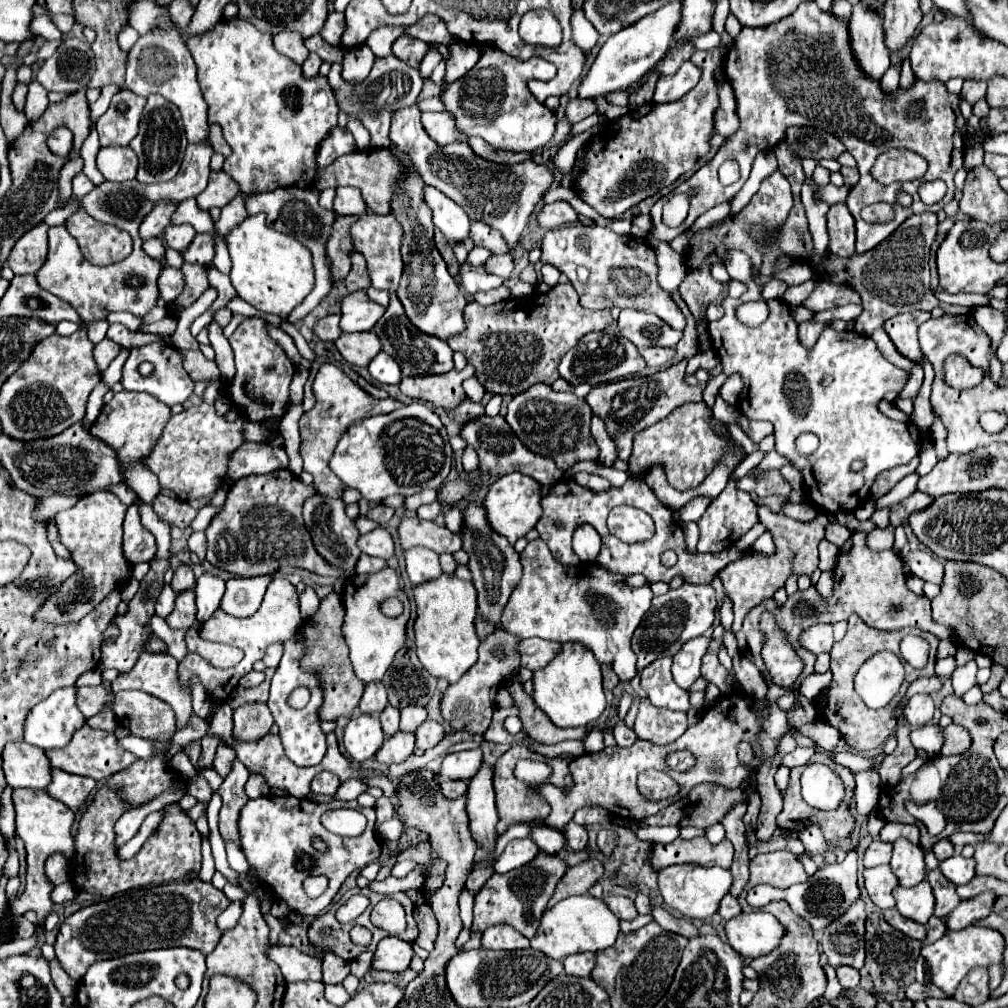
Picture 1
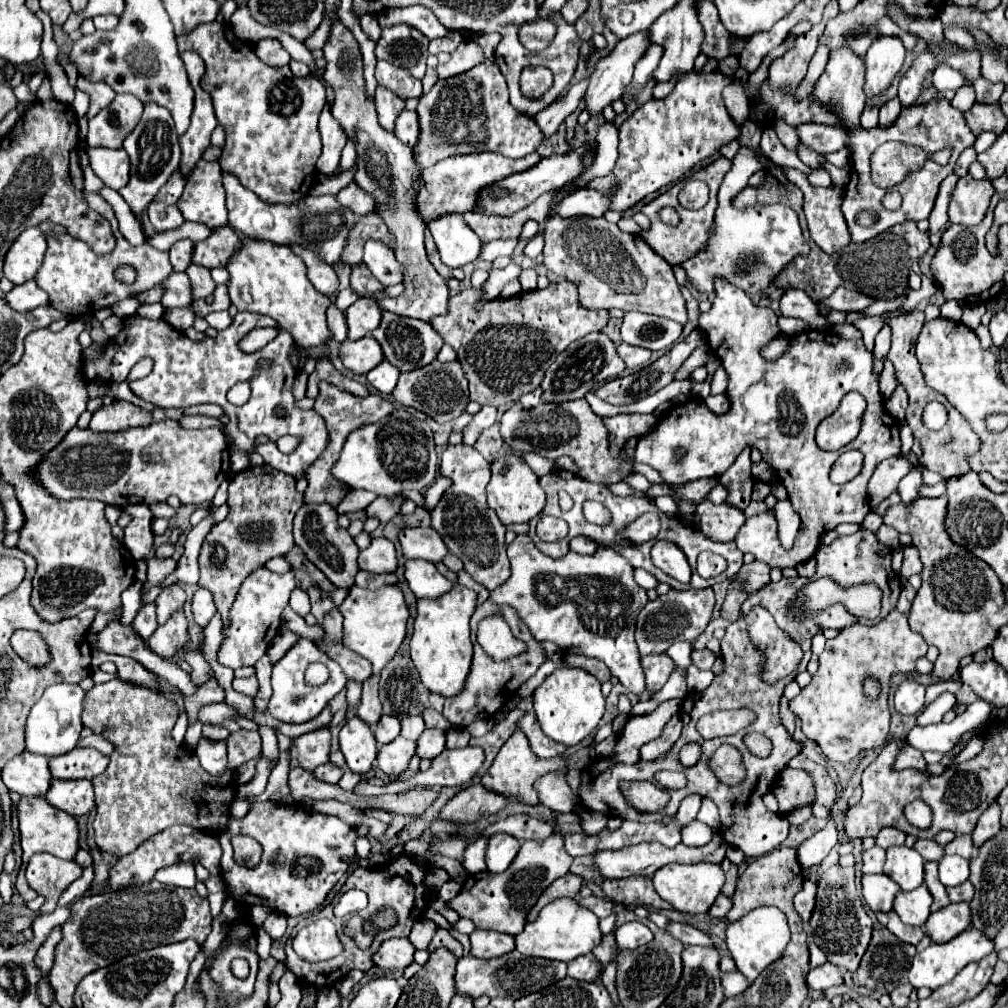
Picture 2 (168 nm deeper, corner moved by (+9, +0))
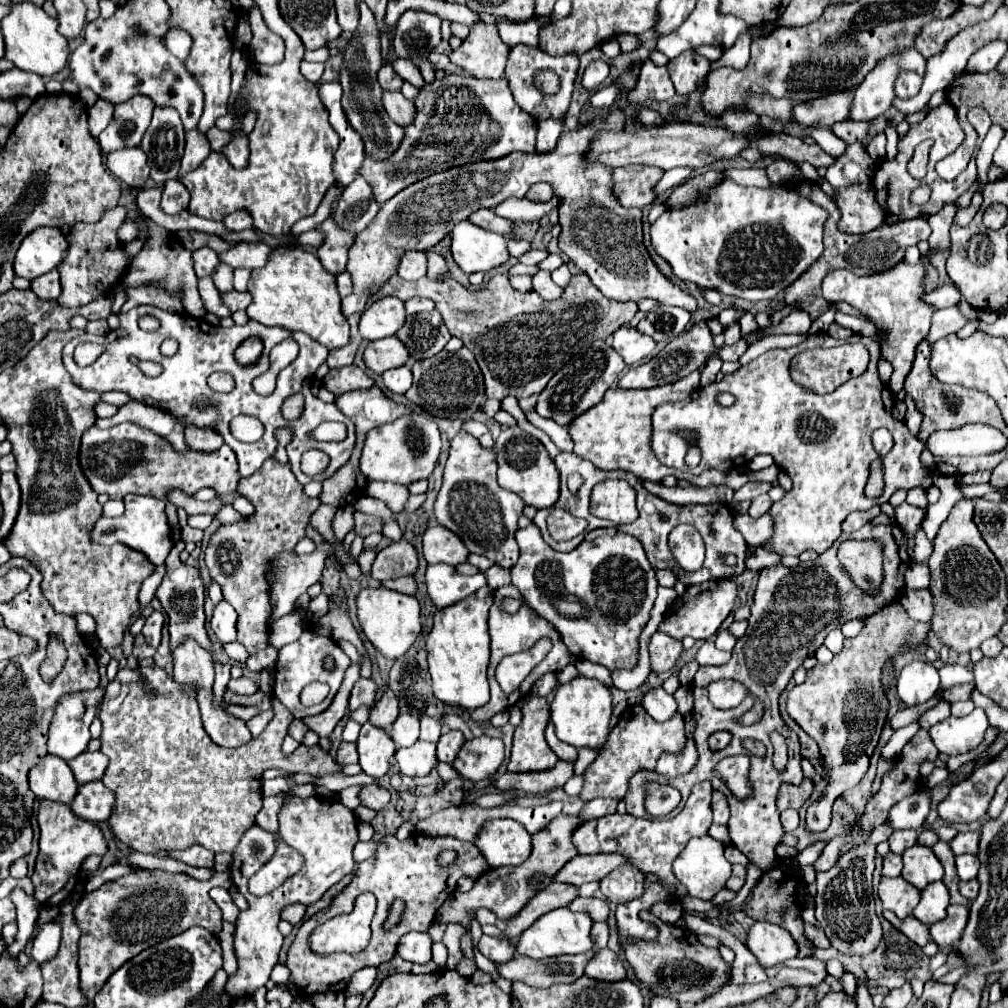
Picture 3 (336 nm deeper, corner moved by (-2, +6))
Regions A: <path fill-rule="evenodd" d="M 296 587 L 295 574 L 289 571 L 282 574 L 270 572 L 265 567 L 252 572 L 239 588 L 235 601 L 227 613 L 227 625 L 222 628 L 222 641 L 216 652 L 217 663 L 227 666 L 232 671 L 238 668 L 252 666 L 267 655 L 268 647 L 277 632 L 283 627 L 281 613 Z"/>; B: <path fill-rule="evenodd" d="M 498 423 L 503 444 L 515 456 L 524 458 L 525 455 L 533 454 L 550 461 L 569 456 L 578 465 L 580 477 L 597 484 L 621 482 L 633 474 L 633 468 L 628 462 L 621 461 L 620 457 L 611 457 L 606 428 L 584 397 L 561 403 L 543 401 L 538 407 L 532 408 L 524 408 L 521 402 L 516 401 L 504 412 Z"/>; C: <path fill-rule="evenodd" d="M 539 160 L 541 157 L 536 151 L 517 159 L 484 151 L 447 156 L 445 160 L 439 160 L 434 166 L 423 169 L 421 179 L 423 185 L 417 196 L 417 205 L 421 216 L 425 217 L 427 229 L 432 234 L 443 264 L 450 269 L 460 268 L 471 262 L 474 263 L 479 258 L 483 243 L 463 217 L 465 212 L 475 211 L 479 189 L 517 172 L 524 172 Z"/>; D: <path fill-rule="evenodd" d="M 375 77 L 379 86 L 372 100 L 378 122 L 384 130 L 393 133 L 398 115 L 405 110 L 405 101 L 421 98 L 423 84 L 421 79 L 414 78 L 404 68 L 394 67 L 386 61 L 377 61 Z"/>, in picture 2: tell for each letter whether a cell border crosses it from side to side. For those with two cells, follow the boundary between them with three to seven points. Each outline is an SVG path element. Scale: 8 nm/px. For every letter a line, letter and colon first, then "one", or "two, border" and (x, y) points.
A: one
B: one
C: two, border (462, 214), (458, 212), (444, 212), (441, 215), (434, 216), (427, 223)
D: two, border (379, 86), (382, 85), (405, 100)

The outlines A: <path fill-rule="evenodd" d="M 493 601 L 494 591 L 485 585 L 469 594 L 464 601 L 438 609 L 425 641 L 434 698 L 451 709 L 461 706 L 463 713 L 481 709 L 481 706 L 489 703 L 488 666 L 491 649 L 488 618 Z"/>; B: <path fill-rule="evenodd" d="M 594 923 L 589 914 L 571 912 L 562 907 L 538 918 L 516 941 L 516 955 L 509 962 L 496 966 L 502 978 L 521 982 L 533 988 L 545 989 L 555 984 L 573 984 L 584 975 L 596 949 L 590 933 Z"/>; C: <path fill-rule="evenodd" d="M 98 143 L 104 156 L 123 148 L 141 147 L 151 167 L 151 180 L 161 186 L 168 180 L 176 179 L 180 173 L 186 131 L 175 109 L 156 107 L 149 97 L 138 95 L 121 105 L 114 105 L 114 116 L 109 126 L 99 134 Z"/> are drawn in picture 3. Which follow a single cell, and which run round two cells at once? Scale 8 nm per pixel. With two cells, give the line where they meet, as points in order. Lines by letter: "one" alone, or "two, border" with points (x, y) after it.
A: one
B: two, border (593, 948), (580, 953), (540, 959), (516, 955)
C: two, border (155, 106), (151, 113), (149, 125), (142, 135), (140, 146)

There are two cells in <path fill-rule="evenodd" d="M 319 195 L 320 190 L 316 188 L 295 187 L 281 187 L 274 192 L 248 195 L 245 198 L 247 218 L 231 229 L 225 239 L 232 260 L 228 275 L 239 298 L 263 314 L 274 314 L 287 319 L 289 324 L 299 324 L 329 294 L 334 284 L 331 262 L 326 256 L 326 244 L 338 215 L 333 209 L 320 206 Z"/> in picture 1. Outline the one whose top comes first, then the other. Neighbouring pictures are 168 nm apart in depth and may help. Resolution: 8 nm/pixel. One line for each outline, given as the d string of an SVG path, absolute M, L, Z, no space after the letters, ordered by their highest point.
M281 187L274 190L274 192L256 193L256 195L248 195L245 198L245 209L247 209L248 216L259 213L266 215L267 227L296 238L300 244L307 247L308 251L311 251L315 286L313 291L304 298L303 302L289 313L289 316L286 318L289 324L299 324L300 320L305 318L309 312L312 312L321 302L321 299L329 294L332 289L331 286L334 284L331 274L331 262L326 256L326 244L332 234L332 225L335 223L338 215L333 209L328 210L320 206L319 195L320 190L316 188Z
M266 215L248 216L225 239L232 260L231 284L241 300L263 314L286 319L315 286L311 251L299 240L266 225Z

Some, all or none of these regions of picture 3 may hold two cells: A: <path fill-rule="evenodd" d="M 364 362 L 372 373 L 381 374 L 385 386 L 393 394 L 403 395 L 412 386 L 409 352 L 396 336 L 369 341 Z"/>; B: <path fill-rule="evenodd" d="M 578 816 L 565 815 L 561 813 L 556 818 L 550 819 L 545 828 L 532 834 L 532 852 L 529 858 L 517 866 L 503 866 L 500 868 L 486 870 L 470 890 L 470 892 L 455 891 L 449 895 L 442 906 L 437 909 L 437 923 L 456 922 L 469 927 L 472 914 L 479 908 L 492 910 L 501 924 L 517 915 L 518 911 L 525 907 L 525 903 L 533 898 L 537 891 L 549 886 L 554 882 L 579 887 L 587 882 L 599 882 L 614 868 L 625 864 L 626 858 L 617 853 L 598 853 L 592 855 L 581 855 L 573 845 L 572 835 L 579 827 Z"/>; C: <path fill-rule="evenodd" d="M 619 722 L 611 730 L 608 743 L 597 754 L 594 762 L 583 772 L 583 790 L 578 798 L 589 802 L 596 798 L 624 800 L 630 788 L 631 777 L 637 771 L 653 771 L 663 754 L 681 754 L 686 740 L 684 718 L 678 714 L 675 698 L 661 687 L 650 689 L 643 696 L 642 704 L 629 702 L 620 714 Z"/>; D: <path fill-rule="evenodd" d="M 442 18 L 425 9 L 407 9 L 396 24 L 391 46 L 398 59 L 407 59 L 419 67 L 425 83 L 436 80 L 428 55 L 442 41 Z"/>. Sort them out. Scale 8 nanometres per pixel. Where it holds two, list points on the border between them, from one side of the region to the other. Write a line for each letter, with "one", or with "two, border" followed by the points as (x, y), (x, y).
A: two, border (409, 364), (388, 369), (382, 375)
B: one
C: two, border (642, 704), (642, 707), (655, 721), (664, 721), (678, 714)
D: one

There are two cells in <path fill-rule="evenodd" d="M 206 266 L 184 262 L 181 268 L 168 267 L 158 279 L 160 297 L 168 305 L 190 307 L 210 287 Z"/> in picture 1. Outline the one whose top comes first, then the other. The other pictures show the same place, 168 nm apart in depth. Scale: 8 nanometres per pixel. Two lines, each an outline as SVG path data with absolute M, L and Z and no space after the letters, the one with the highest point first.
M184 262L180 268L184 275L184 290L173 305L190 307L210 287L206 266Z
M168 267L161 271L158 279L160 297L168 305L174 304L184 290L184 275L180 268Z

